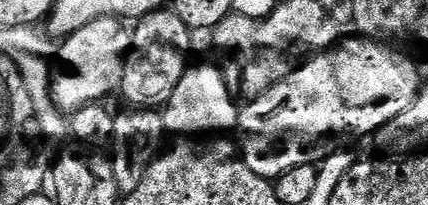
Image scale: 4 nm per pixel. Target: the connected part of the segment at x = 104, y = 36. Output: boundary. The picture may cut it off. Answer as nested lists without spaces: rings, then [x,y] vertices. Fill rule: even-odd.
[[[118,17],[98,19],[85,29],[66,36],[59,51],[60,67],[51,80],[51,100],[55,108],[64,113],[74,113],[90,103],[99,103],[120,86],[124,60],[131,50],[132,32],[128,24]]]

